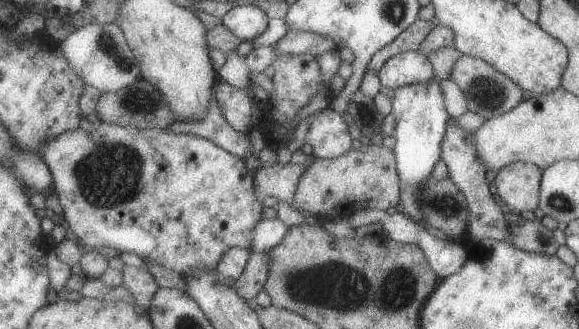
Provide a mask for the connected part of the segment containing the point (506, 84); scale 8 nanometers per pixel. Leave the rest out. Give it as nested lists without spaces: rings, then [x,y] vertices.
[[[459,56],[451,68],[450,80],[455,82],[461,88],[461,92],[465,94],[467,111],[483,116],[485,119],[504,115],[508,110],[515,108],[522,98],[523,90],[517,84],[511,82],[509,78],[505,78],[501,72],[497,72],[497,68],[493,68],[487,62],[475,57]]]

